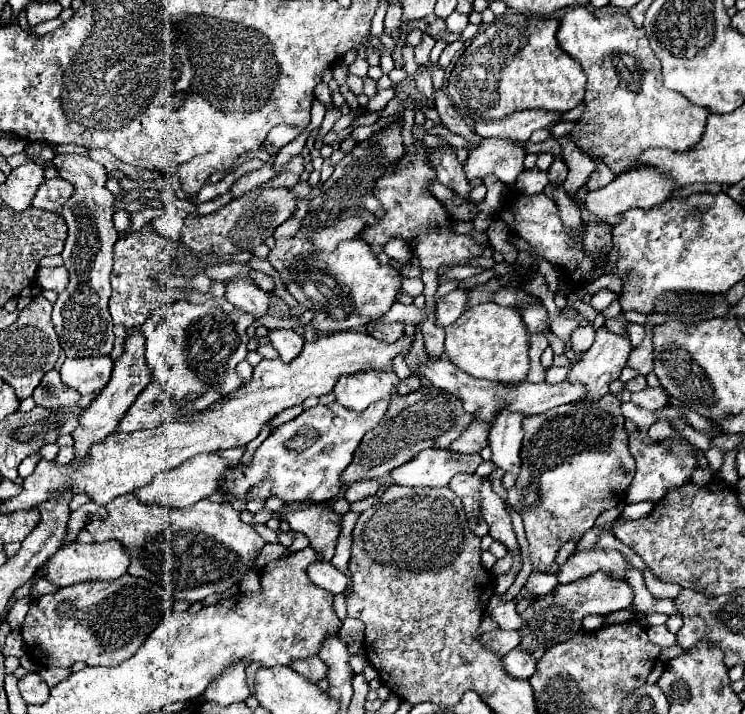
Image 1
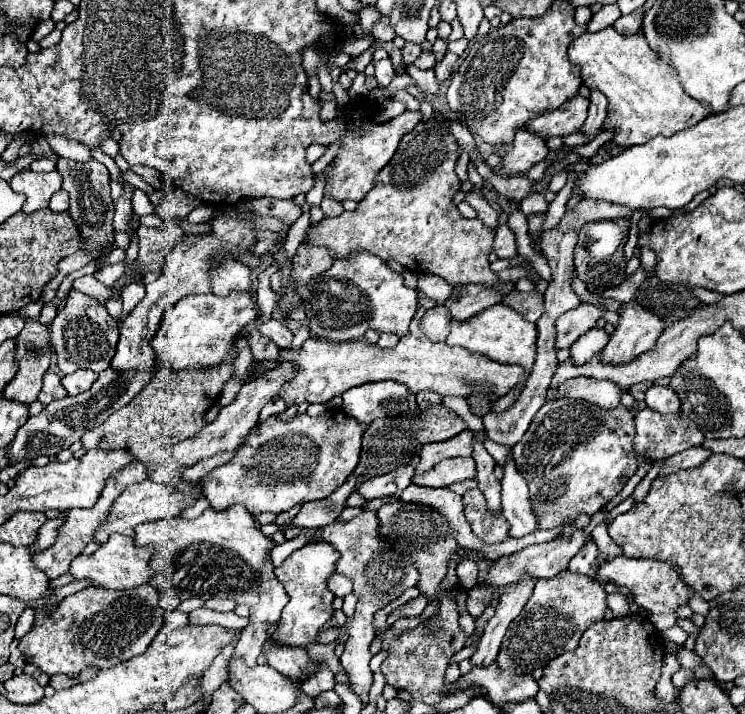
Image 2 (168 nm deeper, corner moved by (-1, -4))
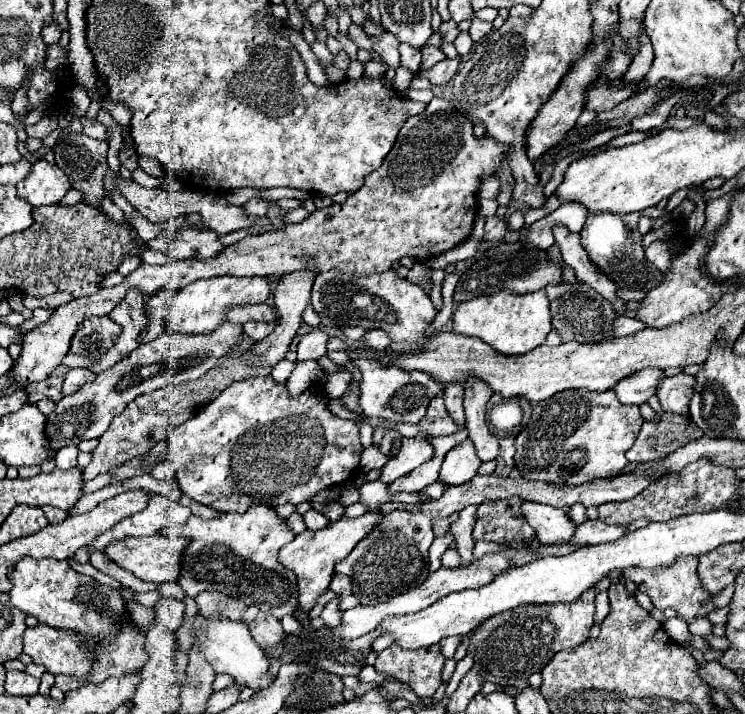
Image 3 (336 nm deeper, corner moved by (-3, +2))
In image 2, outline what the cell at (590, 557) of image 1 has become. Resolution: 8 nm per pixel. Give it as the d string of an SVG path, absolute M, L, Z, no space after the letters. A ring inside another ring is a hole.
M616 556L612 560L606 560L596 574L596 580L600 584L616 584L628 588L636 596L636 604L652 614L670 614L674 608L688 604L688 598L694 594L690 586L686 586L680 578L678 572L658 560L636 560L636 558L626 558L626 556Z

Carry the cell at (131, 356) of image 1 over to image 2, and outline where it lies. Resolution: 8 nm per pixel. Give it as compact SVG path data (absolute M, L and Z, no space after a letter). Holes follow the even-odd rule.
M236 206L232 212L226 212L214 220L210 220L210 232L208 234L186 234L168 256L168 262L160 274L160 278L146 286L146 296L142 302L130 312L130 316L122 322L120 330L120 342L116 348L116 354L112 358L112 368L116 372L130 372L130 370L142 370L150 372L154 366L154 350L150 350L150 338L154 336L162 314L174 306L184 296L196 296L196 294L210 294L210 272L212 266L218 264L220 258L238 260L240 254L252 254L252 246L256 244L256 228L252 226L250 218L254 214L242 206Z

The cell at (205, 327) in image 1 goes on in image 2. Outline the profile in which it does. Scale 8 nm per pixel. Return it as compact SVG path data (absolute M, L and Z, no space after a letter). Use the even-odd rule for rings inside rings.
M250 294L222 296L188 296L176 302L162 318L154 338L150 340L156 356L174 372L214 368L224 364L234 348L242 328L258 318L258 308Z

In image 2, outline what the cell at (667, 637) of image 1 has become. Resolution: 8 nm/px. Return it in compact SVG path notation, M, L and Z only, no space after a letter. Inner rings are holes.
M678 646L676 652L670 652L672 656L676 656L676 660L680 662L682 668L688 668L688 670L694 670L694 666L702 664L702 660L692 652L692 650L686 650L684 646Z

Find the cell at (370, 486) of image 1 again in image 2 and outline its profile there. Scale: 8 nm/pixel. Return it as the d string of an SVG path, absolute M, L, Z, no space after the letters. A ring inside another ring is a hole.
M384 474L378 478L370 478L364 484L358 486L358 494L366 500L370 498L382 498L382 496L392 496L396 494L396 484L392 480L392 474Z

